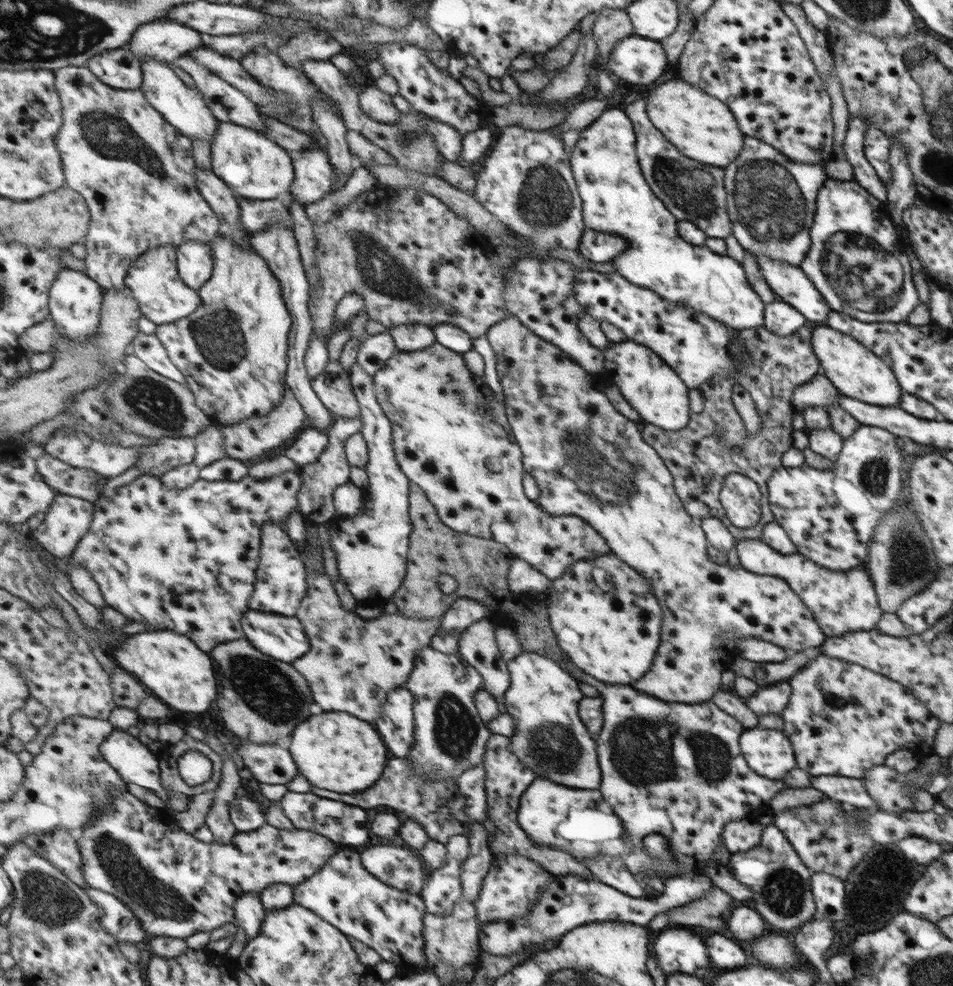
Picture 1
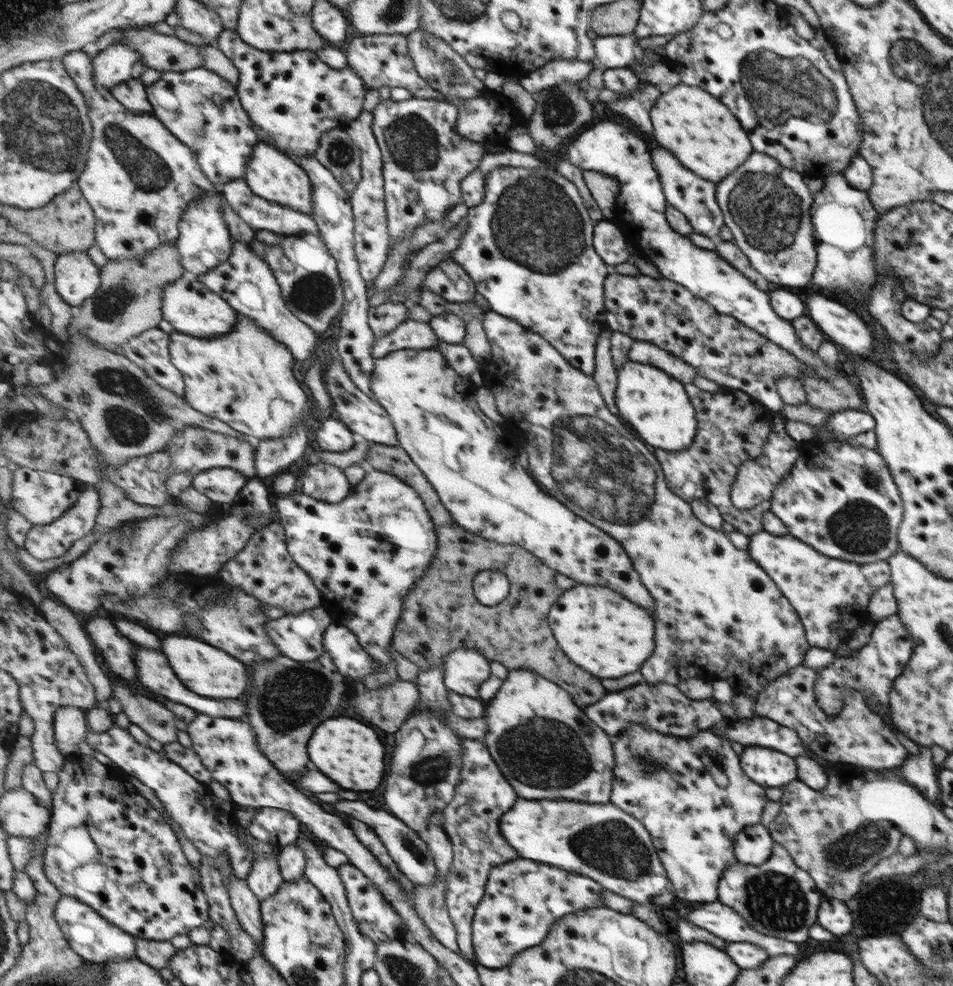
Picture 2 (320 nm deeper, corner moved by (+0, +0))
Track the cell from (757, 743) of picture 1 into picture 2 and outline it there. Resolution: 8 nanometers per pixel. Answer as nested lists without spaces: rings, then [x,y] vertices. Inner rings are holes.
[[[745,746],[739,762],[745,776],[763,788],[784,787],[795,780],[795,760],[776,749]]]

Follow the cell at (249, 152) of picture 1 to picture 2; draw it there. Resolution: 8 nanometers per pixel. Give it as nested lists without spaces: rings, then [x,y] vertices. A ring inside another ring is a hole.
[[[259,141],[254,148],[251,163],[247,166],[245,177],[247,186],[257,196],[274,201],[299,212],[311,214],[314,208],[314,186],[305,169],[301,168],[291,157],[269,142]]]

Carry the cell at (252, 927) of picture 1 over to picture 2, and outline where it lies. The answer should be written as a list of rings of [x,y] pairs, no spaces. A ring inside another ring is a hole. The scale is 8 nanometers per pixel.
[[[278,856],[263,857],[254,861],[247,881],[261,902],[273,896],[286,881],[279,866]]]

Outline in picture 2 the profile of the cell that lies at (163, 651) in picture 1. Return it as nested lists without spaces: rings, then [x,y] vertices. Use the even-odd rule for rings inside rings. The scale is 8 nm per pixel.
[[[181,636],[165,638],[165,654],[169,656],[169,662],[171,662],[173,670],[177,672],[177,676],[181,674],[181,680],[185,682],[185,686],[191,692],[211,698],[243,699],[243,694],[249,686],[249,670],[235,656],[231,656],[211,644],[205,644],[205,642],[199,642],[193,638],[181,638]]]

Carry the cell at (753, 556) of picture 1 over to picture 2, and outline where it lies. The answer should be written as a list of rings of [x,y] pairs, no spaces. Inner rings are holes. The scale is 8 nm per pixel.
[[[761,530],[749,537],[745,550],[751,560],[756,561],[770,575],[782,595],[796,609],[810,647],[823,650],[835,651],[843,640],[847,640],[851,631],[869,621],[869,602],[873,593],[890,582],[890,565],[887,561],[857,564],[833,559],[811,548],[811,545],[803,544],[803,541],[789,533],[777,536]]]

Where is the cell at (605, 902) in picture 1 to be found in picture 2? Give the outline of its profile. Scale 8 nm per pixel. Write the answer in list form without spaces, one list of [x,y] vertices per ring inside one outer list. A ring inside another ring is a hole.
[[[519,858],[495,867],[490,872],[490,880],[486,886],[486,895],[479,903],[474,916],[474,947],[475,964],[497,970],[509,967],[518,953],[541,944],[550,934],[550,930],[558,924],[564,916],[585,911],[590,908],[605,907],[602,896],[603,888],[599,881],[593,880],[582,873],[569,872],[565,868],[555,865]]]

